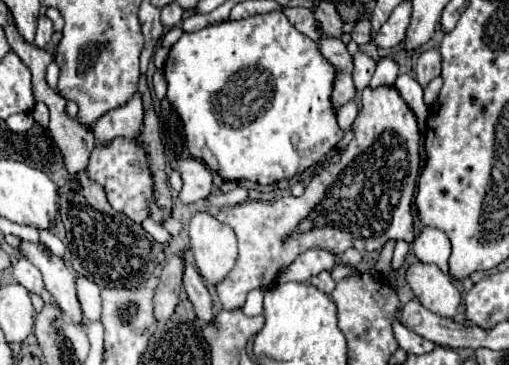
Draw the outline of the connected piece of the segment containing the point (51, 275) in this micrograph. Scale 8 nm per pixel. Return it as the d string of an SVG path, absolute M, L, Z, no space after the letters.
M22 242L20 252L42 272L46 290L52 294L56 306L62 310L62 316L68 322L82 326L84 320L82 320L82 308L78 302L78 296L76 296L76 278L66 268L66 264L54 254L42 252L36 244L30 244L30 242Z

